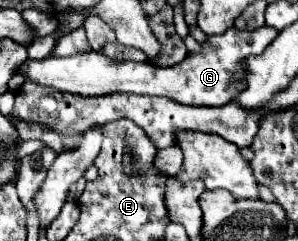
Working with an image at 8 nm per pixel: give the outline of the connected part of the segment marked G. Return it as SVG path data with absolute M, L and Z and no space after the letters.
M264 25L254 31L240 31L230 27L222 35L206 37L198 53L190 51L186 59L172 67L156 69L152 63L134 63L134 61L114 61L102 53L88 51L78 57L46 57L40 61L26 61L20 75L30 81L36 81L58 91L70 91L76 95L106 95L114 91L122 93L142 93L142 95L160 95L182 105L192 107L222 107L238 97L246 89L246 67L244 61L250 55L260 55L278 35L278 29Z

